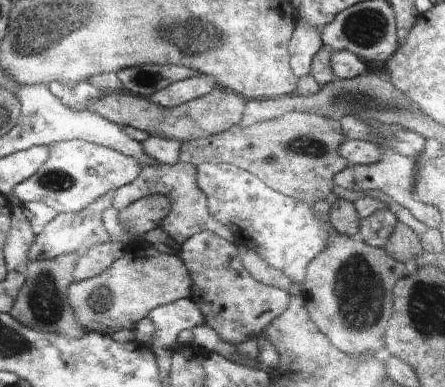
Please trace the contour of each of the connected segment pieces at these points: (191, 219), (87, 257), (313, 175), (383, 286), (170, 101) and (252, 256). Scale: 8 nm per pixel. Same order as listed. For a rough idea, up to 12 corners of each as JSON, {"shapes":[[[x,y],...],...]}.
{"shapes":[[[144,166],[114,191],[121,211],[134,198],[168,196],[160,228],[173,242],[208,230],[230,243],[226,226],[210,219],[194,168]],[[109,241],[88,248],[74,268],[76,280],[104,272],[124,256],[125,245]],[[288,112],[240,130],[274,191],[316,202],[348,164],[336,120]],[[332,230],[302,296],[338,350],[384,346],[402,262]],[[206,80],[174,82],[150,96],[162,106],[176,106],[204,96]],[[243,243],[236,251],[246,272],[265,286],[290,293],[290,282]]]}

